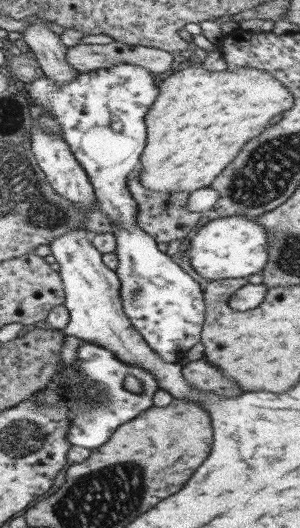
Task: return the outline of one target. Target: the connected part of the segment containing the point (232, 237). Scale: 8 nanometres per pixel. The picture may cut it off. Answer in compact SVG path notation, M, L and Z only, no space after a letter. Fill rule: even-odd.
M234 214L215 218L198 229L188 243L189 263L204 279L216 280L226 277L244 277L259 273L266 265L266 228L255 217Z

